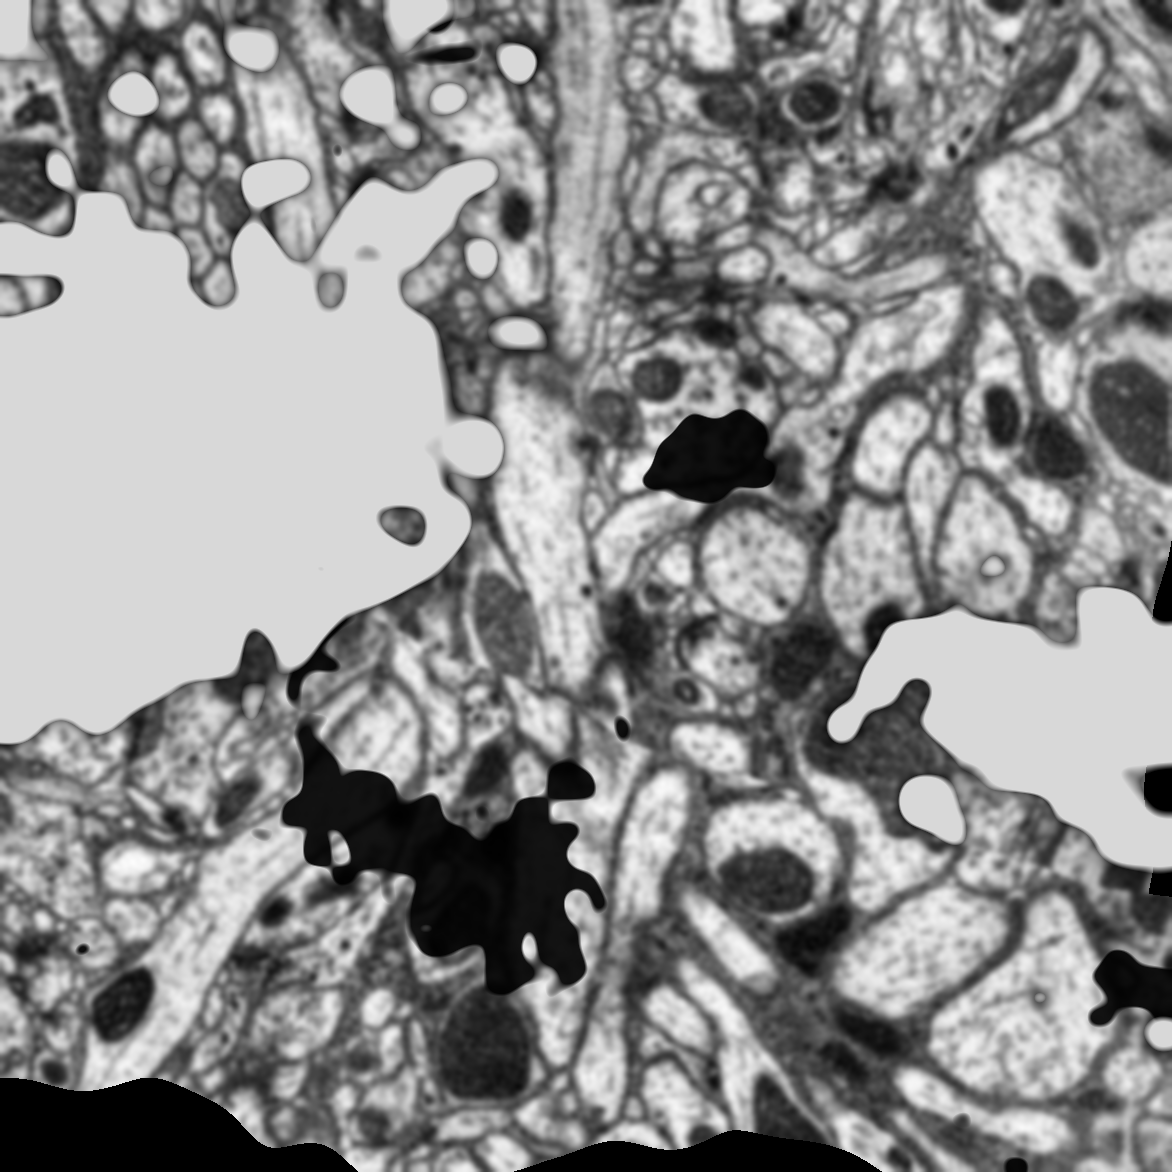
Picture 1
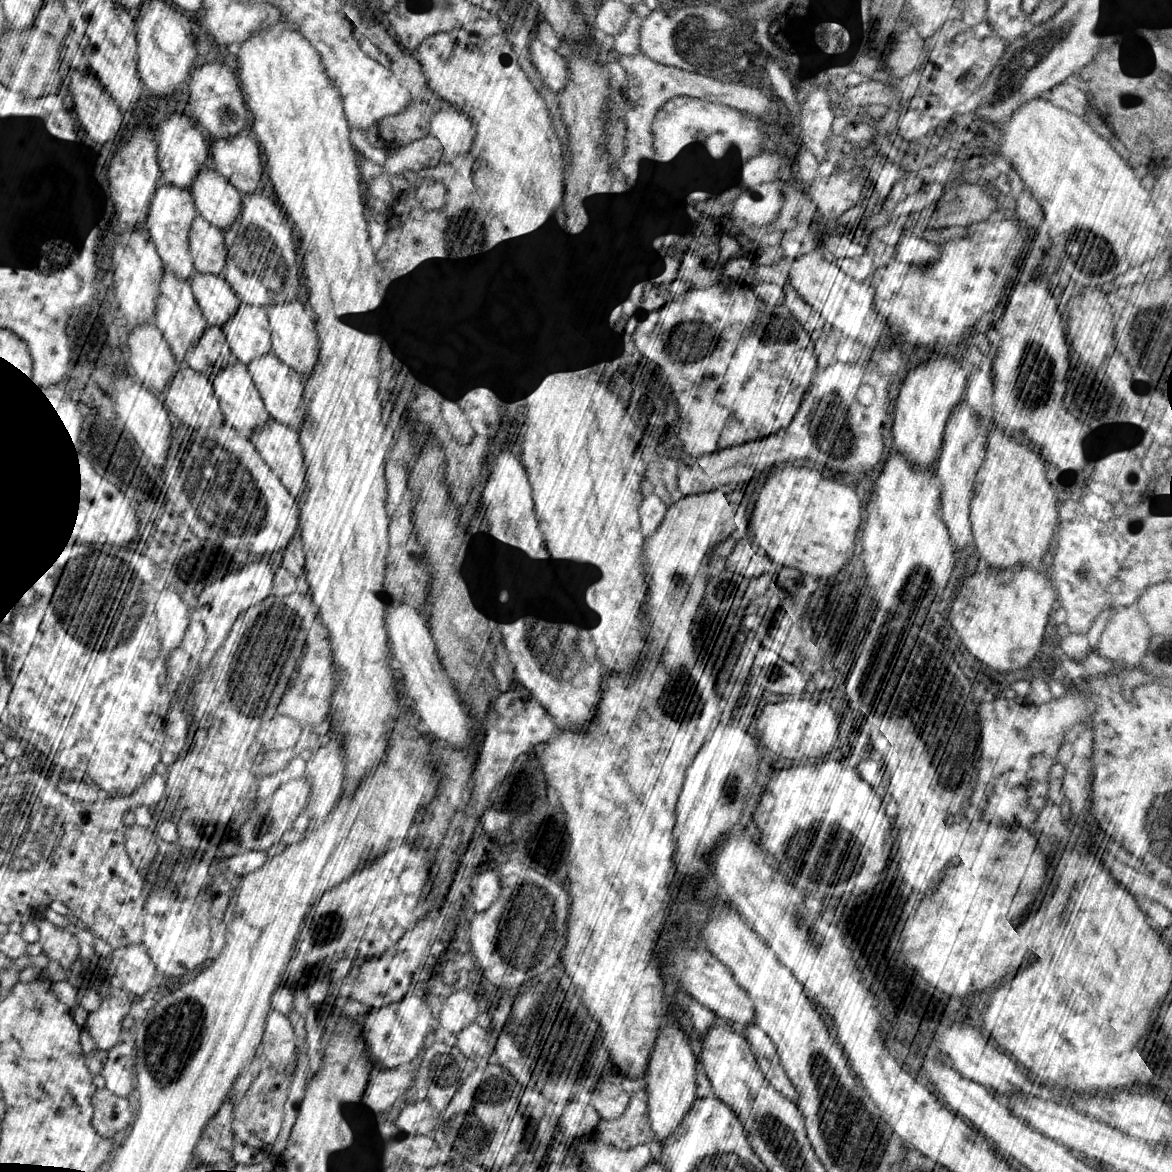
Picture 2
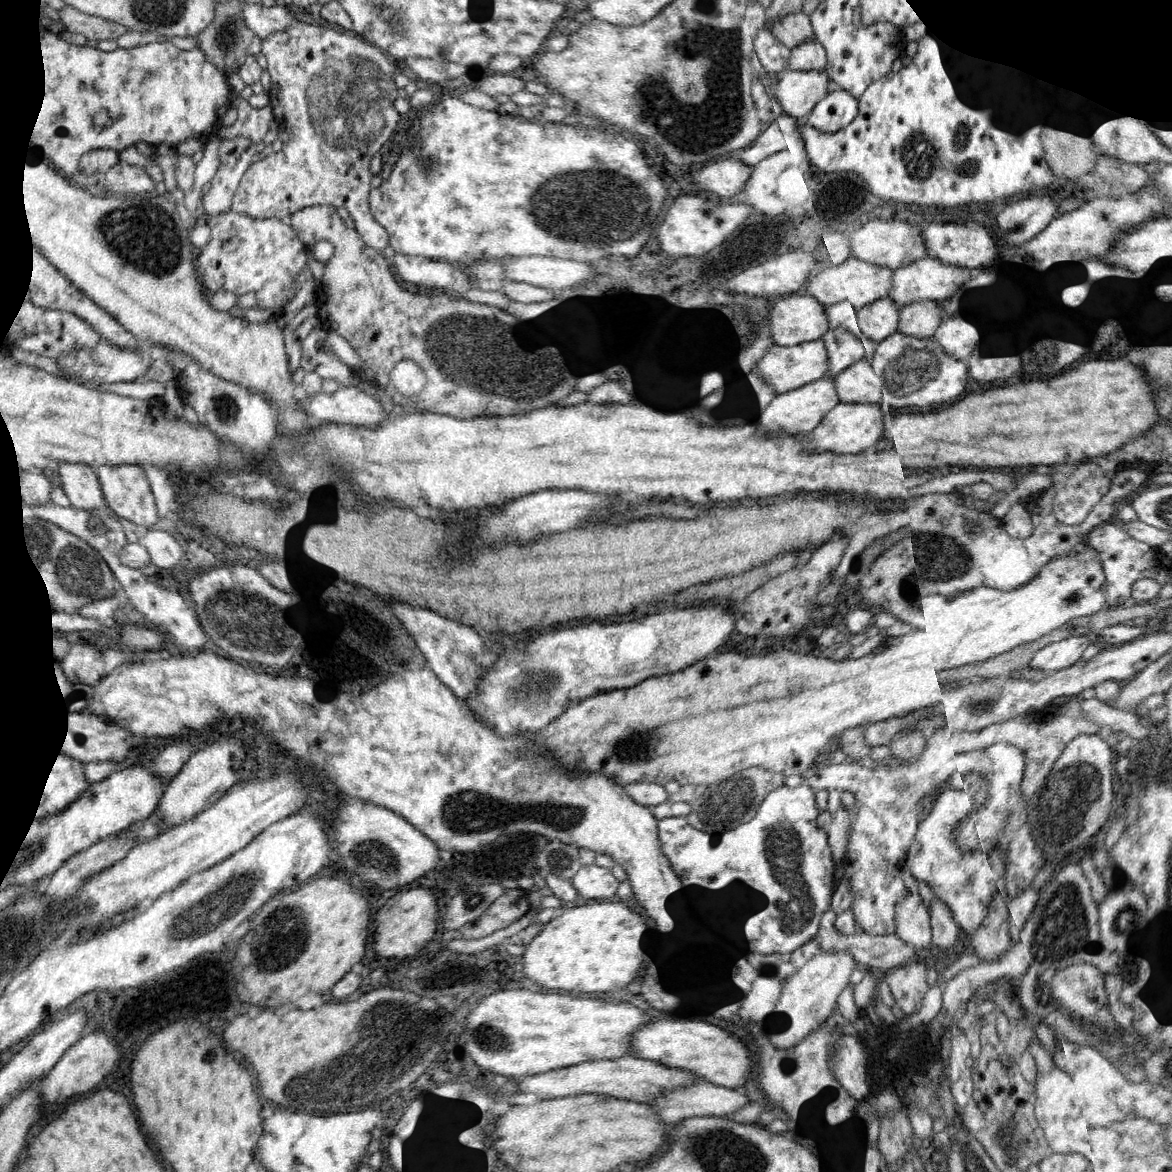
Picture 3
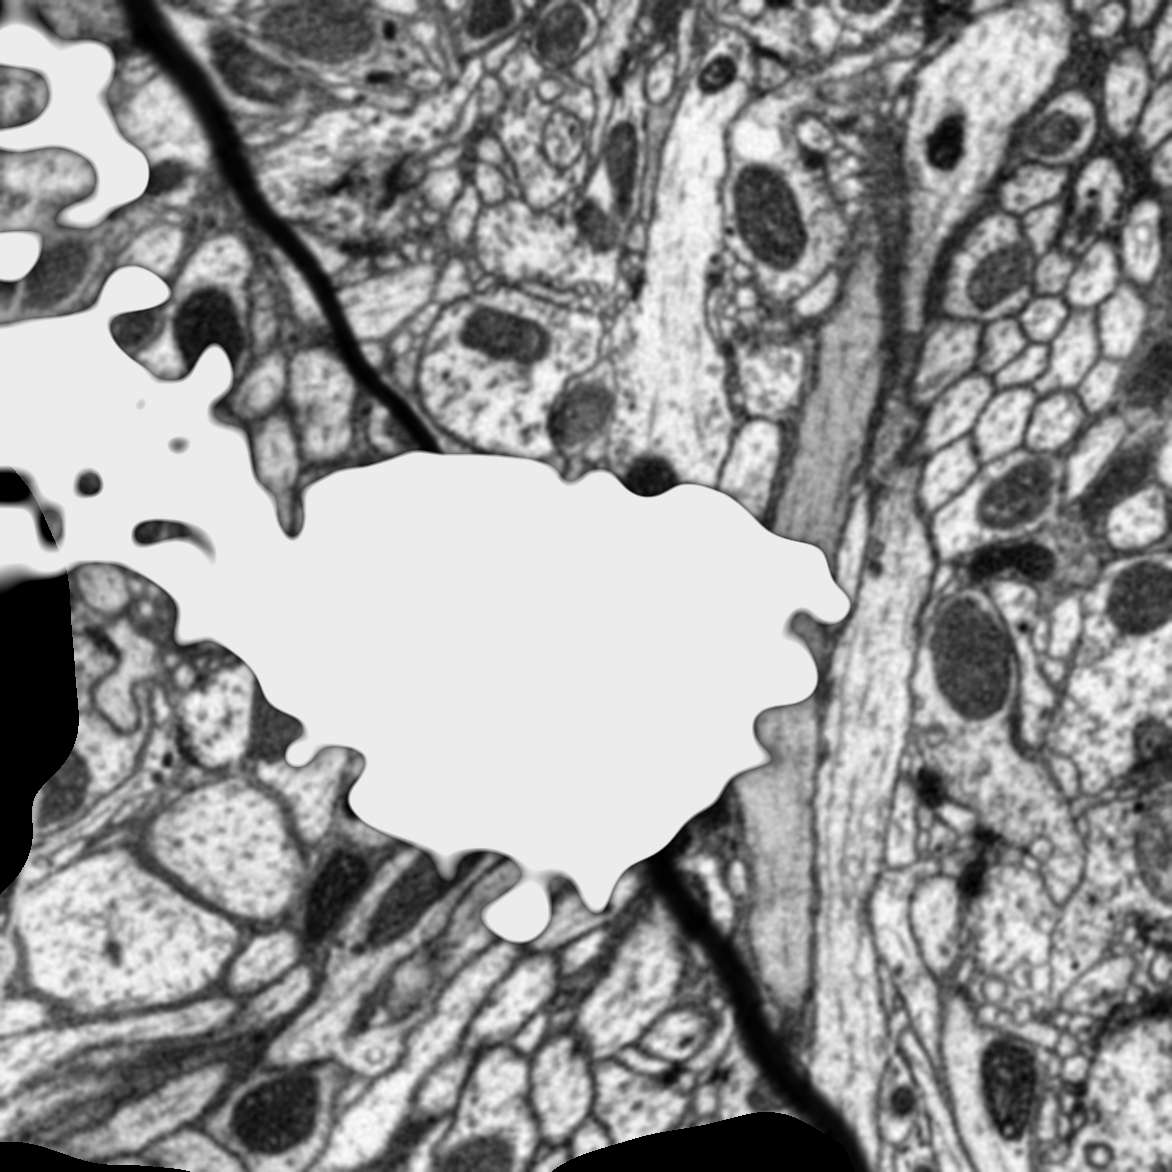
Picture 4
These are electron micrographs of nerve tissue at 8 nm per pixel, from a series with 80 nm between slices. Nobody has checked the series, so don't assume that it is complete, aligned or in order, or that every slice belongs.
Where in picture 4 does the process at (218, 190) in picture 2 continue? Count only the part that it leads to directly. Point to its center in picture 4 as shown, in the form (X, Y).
(1042, 223)

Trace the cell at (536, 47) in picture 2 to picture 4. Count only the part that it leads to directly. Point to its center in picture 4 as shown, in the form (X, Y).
(661, 77)

